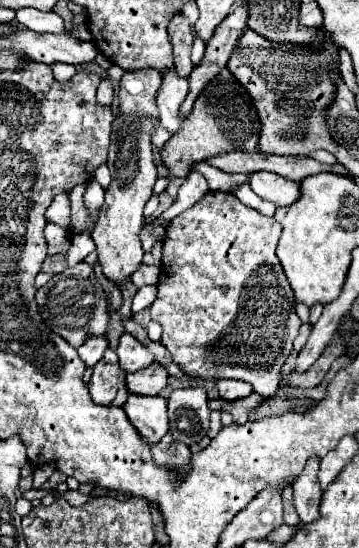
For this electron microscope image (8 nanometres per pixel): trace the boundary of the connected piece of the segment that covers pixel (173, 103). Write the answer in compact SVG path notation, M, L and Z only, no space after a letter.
M170 68L162 76L162 86L156 92L156 106L160 112L162 124L174 134L180 130L182 118L180 118L180 104L184 102L188 94L188 80L178 76L176 68Z

